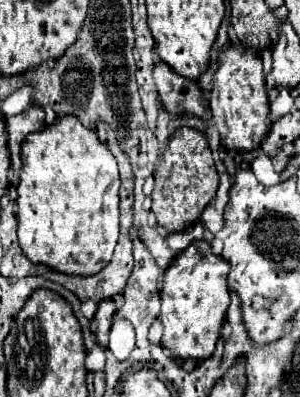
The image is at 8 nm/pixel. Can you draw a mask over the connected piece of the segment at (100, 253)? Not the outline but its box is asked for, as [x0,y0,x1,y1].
[17,115,119,275]

